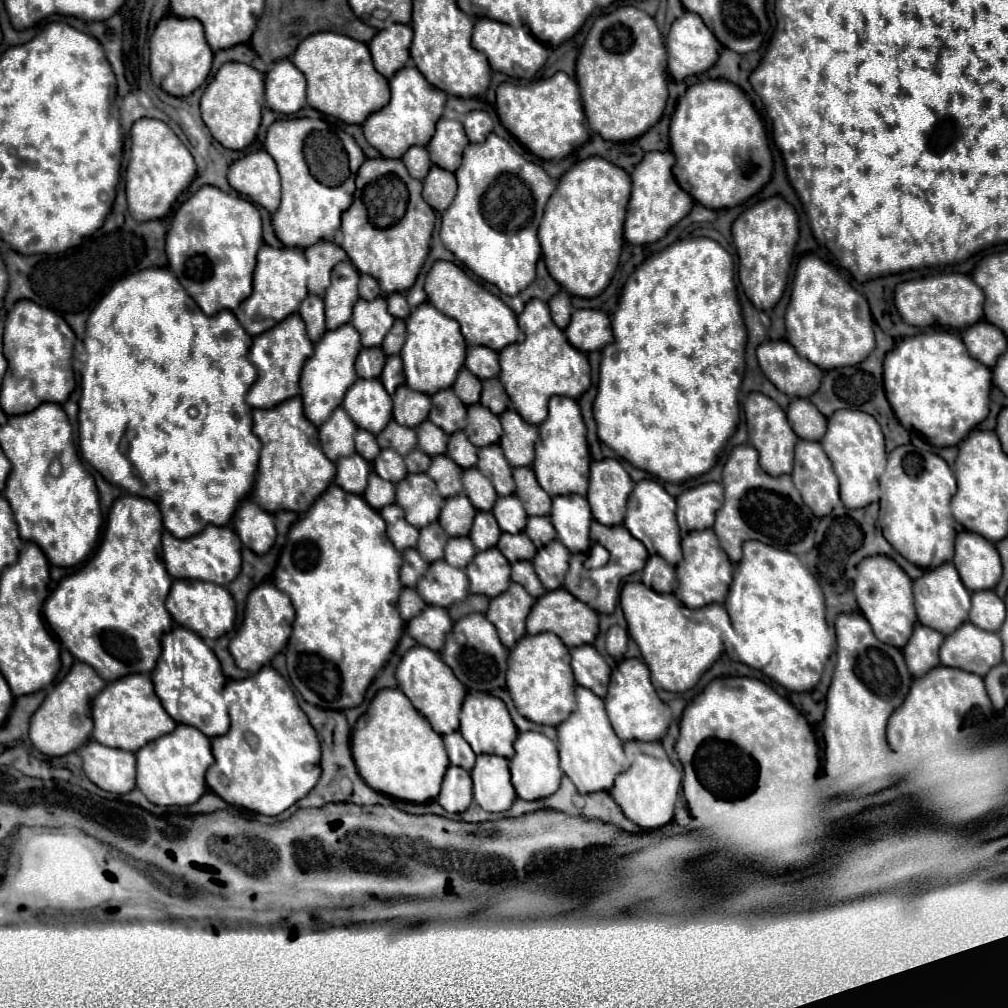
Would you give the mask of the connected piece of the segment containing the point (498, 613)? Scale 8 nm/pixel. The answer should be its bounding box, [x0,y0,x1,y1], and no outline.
[487,582,535,648]

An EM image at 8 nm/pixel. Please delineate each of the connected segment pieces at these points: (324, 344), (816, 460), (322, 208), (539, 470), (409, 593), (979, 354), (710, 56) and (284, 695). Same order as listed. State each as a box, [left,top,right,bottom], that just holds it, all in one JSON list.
[[301,324,361,426],[791,442,839,518],[265,118,363,248],[533,396,591,496],[397,588,427,620],[963,320,1007,368],[667,12,721,82],[205,666,321,816]]

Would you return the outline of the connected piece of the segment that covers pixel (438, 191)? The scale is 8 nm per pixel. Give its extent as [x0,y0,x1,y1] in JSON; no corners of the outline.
[423,166,457,212]

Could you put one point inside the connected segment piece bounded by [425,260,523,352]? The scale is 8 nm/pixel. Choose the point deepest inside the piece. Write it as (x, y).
(485, 320)

